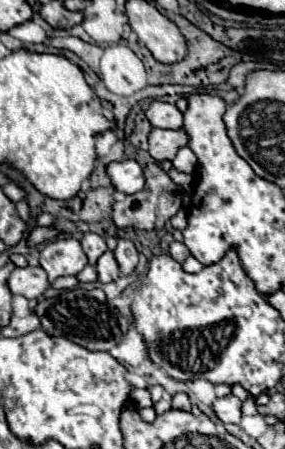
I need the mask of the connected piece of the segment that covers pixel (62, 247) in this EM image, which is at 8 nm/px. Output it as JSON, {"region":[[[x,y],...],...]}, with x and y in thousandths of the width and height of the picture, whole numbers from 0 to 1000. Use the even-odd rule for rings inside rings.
{"region":[[[256,528],[165,541],[144,555],[137,581],[179,630],[221,612],[270,612],[305,590],[305,572],[284,555],[284,541]]]}

